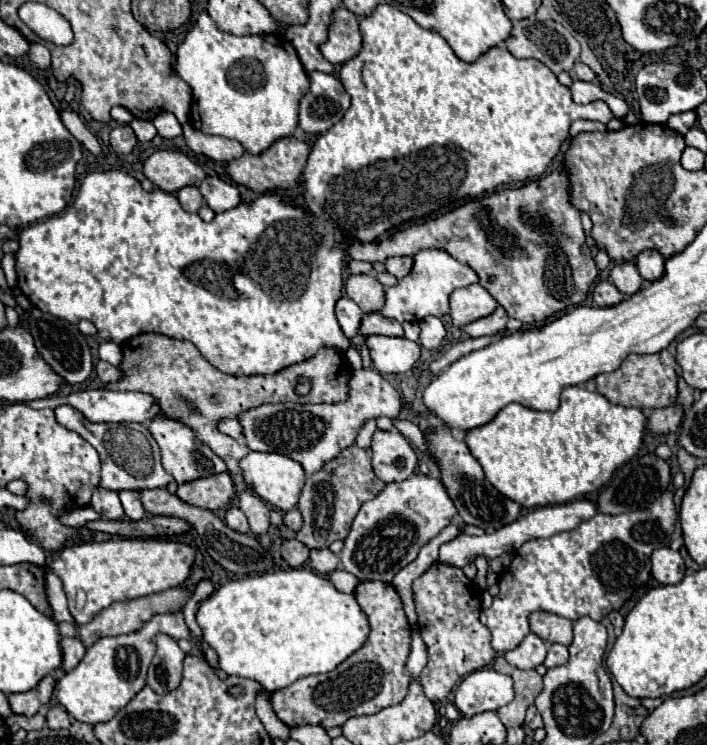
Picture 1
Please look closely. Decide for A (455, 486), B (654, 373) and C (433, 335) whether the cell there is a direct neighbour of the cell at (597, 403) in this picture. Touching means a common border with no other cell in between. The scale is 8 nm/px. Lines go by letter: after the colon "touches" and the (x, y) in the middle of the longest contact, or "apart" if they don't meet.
A: touches (488, 480)
B: touches (619, 404)
C: apart

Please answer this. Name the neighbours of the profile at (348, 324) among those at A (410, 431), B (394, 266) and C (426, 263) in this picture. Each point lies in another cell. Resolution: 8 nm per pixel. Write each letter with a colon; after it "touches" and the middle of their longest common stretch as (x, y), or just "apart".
A: apart
B: apart
C: apart

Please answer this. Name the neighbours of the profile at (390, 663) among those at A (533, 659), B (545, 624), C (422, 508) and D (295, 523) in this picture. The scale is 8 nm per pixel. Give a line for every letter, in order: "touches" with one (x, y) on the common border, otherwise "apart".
A: apart
B: apart
C: touches (377, 580)
D: apart

